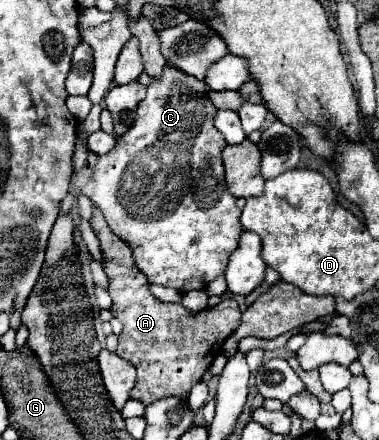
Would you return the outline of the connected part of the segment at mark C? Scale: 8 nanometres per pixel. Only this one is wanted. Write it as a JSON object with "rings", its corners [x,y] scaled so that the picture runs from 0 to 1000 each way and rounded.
{"rings":[[[449,145],[433,150],[427,159],[427,173],[417,173],[417,182],[396,182],[391,191],[391,214],[385,223],[364,236],[364,250],[359,250],[359,273],[354,273],[354,286],[306,314],[306,332],[280,350],[280,355],[264,355],[259,368],[253,368],[253,382],[248,382],[248,395],[237,405],[237,414],[216,427],[216,436],[269,477],[285,514],[317,536],[327,541],[348,564],[354,564],[354,591],[359,591],[359,605],[391,627],[391,636],[401,645],[417,645],[417,650],[438,650],[438,655],[459,655],[470,664],[496,664],[496,659],[533,659],[544,655],[549,641],[559,641],[570,627],[591,623],[596,614],[596,600],[602,600],[602,582],[607,573],[628,559],[628,541],[639,532],[639,509],[633,509],[633,477],[623,473],[623,450],[602,436],[596,427],[596,414],[591,414],[591,377],[586,377],[586,341],[596,332],[596,318],[591,309],[570,295],[565,286],[565,264],[570,264],[570,245],[565,236],[549,227],[544,218],[544,191]]]}

